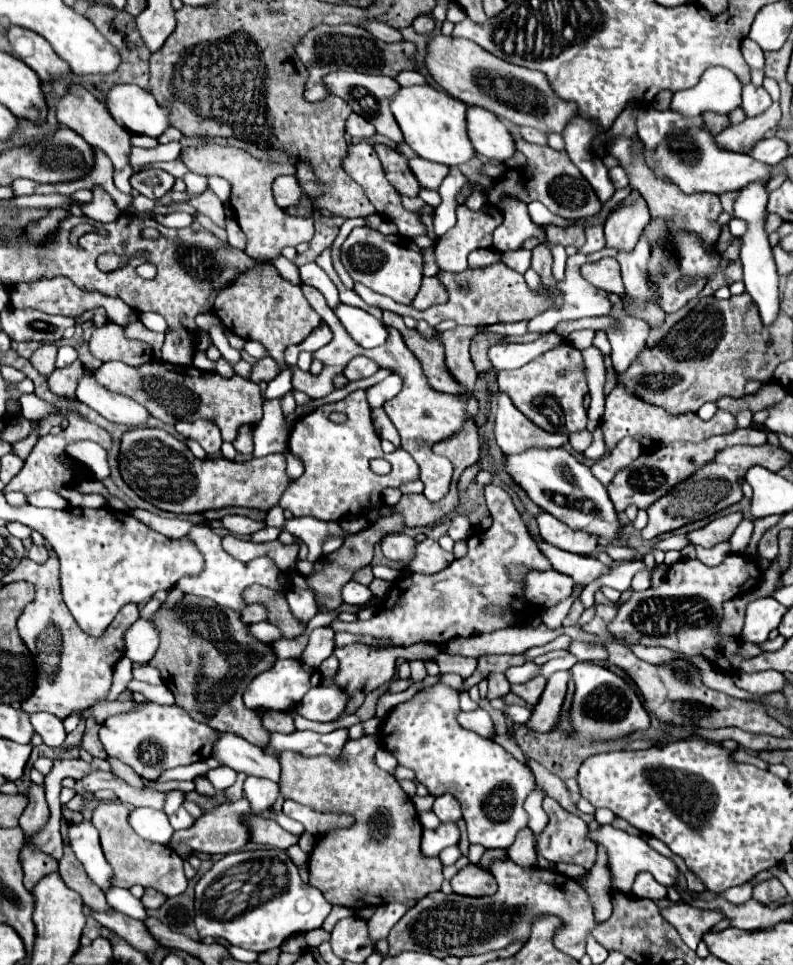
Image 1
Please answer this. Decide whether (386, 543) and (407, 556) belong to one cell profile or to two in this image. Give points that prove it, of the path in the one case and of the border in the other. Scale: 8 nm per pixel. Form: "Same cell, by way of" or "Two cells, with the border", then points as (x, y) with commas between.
Same cell, by way of (391, 540)

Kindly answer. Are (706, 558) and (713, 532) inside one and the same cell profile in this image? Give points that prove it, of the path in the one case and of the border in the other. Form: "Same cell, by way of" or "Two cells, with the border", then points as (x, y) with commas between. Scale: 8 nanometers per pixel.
Two cells, with the border (695, 545), (713, 547), (717, 544), (720, 544), (721, 542), (729, 541)

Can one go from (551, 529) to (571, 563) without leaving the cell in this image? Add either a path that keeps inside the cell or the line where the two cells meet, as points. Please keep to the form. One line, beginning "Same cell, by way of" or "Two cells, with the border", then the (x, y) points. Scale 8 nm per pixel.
Two cells, with the border (543, 541), (548, 542), (551, 546), (554, 546), (555, 548), (566, 550), (567, 552), (573, 554), (580, 554), (581, 556), (593, 555)

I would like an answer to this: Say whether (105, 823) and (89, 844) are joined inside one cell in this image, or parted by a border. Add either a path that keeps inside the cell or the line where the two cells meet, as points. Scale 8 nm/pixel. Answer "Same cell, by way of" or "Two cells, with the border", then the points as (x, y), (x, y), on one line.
Two cells, with the border (92, 821), (100, 834), (100, 845), (103, 854), (112, 868), (112, 878), (110, 879), (112, 886)

